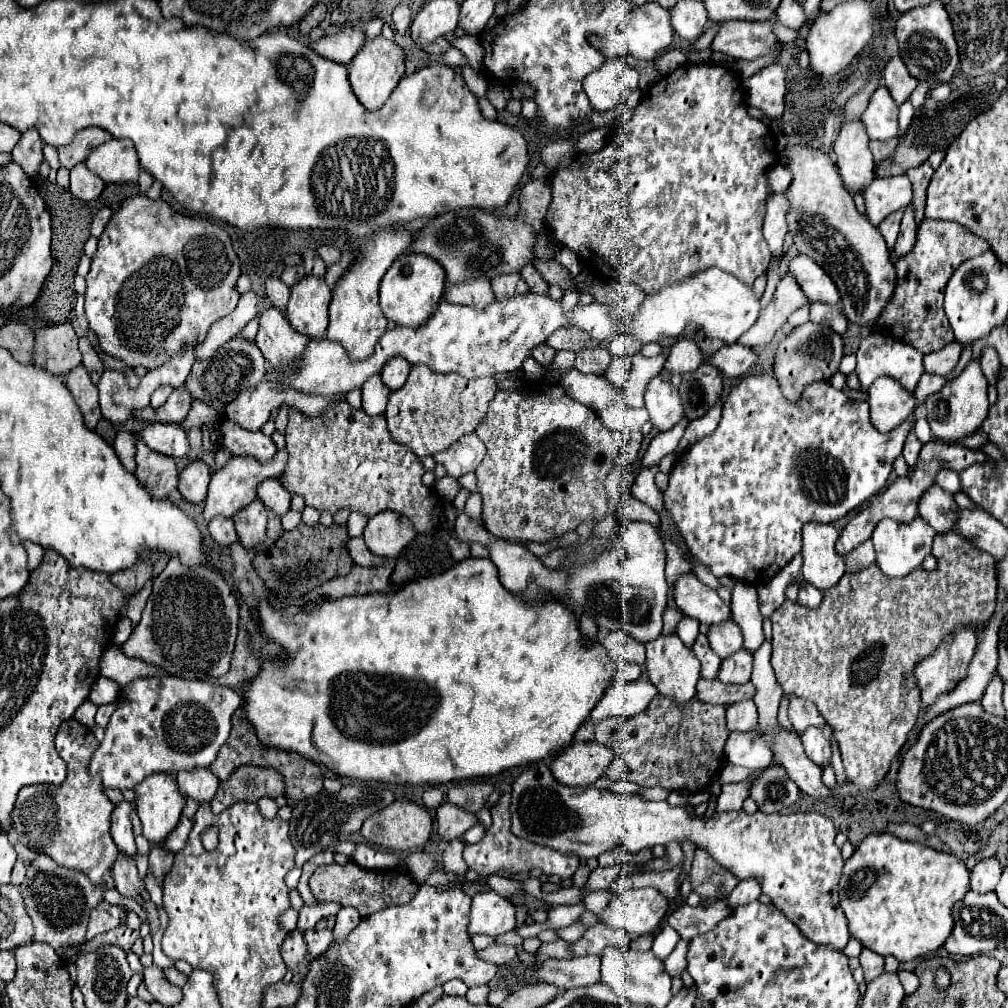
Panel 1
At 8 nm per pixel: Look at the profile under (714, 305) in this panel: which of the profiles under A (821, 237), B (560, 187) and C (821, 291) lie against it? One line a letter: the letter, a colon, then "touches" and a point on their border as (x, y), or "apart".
A: apart
B: touches (701, 272)
C: apart

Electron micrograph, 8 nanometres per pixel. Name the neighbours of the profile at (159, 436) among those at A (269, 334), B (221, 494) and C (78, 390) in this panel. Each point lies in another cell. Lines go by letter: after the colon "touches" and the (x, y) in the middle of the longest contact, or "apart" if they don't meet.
A: apart
B: apart
C: apart

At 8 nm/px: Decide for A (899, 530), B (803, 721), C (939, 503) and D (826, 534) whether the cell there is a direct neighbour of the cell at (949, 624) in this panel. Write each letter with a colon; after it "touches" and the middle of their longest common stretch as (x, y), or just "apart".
A: touches (891, 576)
B: touches (816, 706)
C: touches (945, 532)
D: touches (836, 583)

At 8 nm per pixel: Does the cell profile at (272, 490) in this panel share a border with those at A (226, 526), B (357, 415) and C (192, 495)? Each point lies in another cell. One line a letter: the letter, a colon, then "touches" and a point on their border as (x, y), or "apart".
A: apart
B: touches (284, 486)
C: apart

